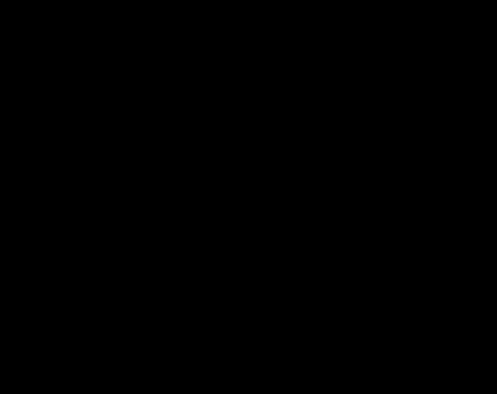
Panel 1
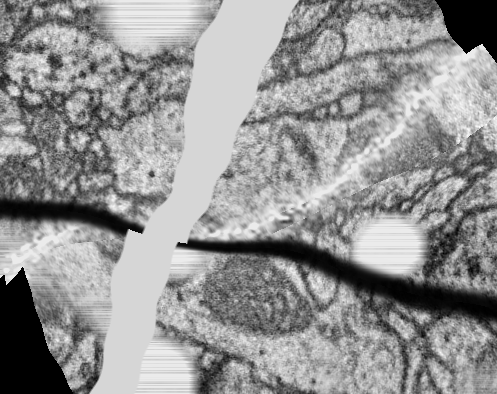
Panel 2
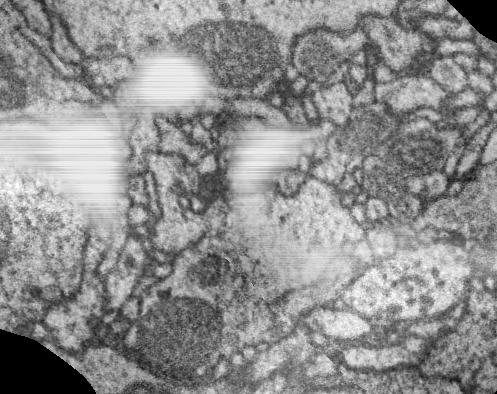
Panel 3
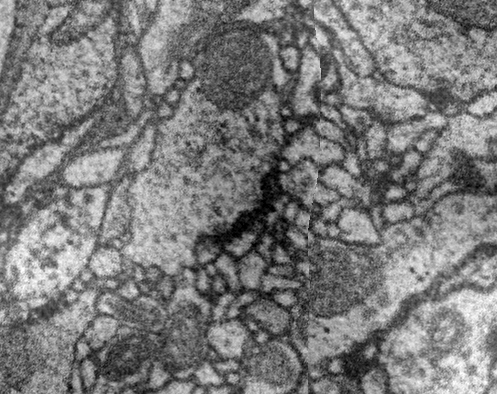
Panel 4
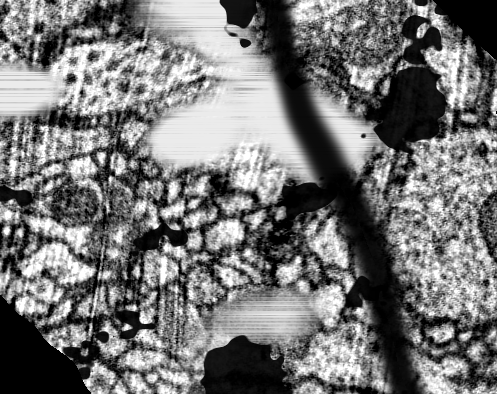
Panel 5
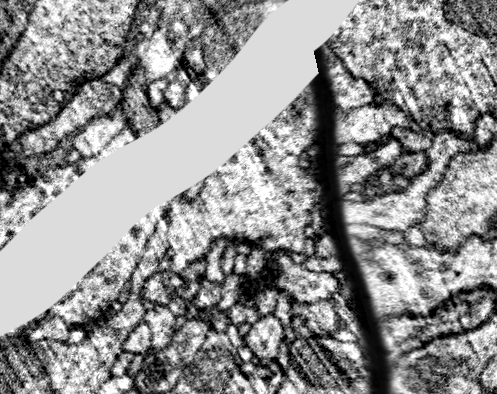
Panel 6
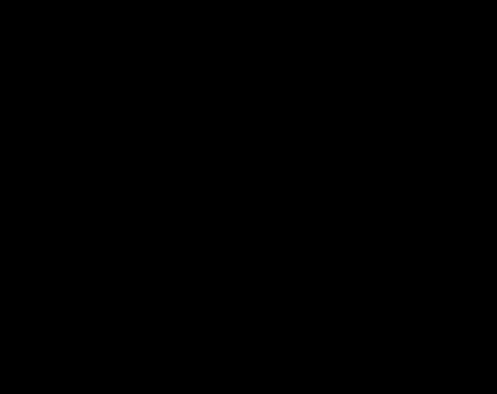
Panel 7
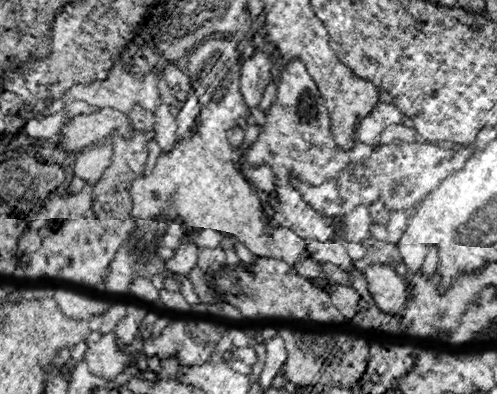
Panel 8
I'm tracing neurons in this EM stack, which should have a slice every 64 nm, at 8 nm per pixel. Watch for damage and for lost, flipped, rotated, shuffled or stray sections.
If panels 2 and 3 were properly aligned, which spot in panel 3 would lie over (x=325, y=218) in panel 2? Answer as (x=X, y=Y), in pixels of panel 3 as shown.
(x=202, y=200)

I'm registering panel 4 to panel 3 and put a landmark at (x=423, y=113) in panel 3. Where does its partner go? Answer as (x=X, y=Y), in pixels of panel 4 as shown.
(x=148, y=386)

